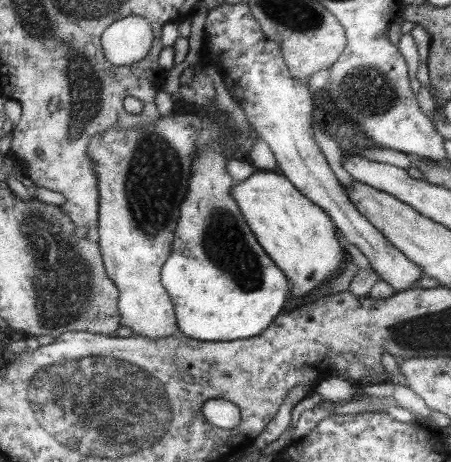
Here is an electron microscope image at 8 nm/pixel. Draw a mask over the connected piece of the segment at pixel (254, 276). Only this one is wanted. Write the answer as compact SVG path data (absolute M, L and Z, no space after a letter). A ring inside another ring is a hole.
M207 148L197 154L193 162L190 193L183 200L181 217L170 257L162 267L162 284L175 299L175 311L179 311L178 328L190 337L206 342L232 341L254 338L277 318L289 297L289 280L282 269L270 258L251 231L246 216L235 202L230 191L234 176L226 169L223 150Z

